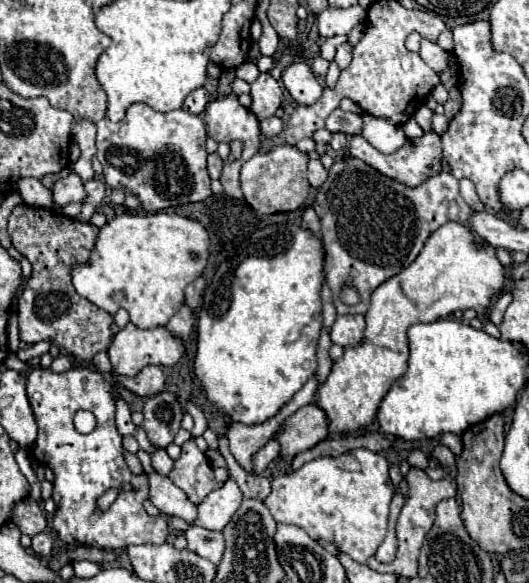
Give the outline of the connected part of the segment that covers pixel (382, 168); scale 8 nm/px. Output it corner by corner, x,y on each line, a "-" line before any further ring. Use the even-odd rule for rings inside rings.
427,132
423,138
413,138
413,140
407,140
407,144
393,152
393,154
383,154
379,150
375,150
361,134
353,136
351,142
349,142
349,154
353,158
359,158
363,160
365,164
369,164
371,168
379,170
383,176
389,176
409,188
415,188
419,184
423,184
427,178
431,176
437,176
441,174
441,162
443,162
443,152
441,152
441,136
435,134
435,132

